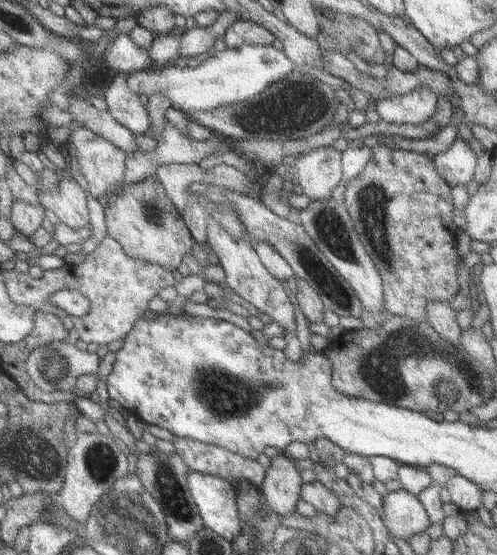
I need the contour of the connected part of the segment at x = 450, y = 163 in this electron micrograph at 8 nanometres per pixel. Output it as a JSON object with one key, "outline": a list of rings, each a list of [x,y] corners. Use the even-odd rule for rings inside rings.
{"outline":[[[456,138],[446,151],[434,153],[431,161],[447,186],[466,186],[473,178],[477,159],[468,144]]]}

